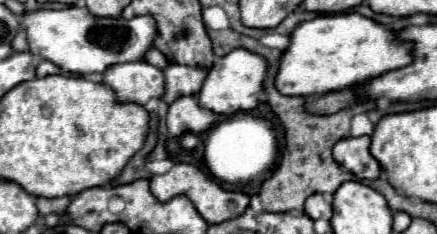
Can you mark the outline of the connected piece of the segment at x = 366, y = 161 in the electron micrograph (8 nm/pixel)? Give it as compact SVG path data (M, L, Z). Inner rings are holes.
M346 137L334 145L334 159L358 179L376 179L380 163L370 155L370 137Z

